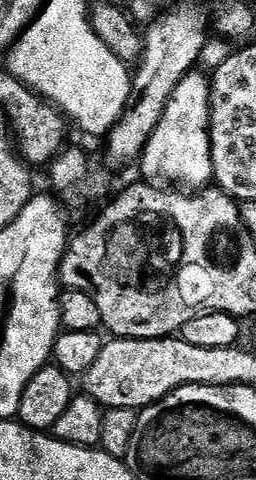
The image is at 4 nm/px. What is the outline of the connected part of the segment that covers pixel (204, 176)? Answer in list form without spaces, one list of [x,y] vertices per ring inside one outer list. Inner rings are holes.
[[[202,71],[191,72],[173,90],[169,106],[157,130],[143,148],[144,181],[156,186],[178,186],[183,190],[202,190],[214,181],[215,171],[211,161],[211,81]]]

